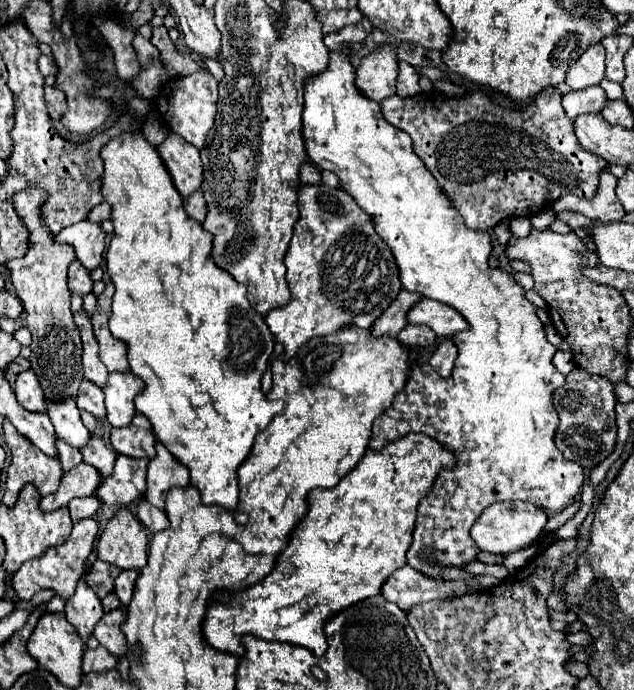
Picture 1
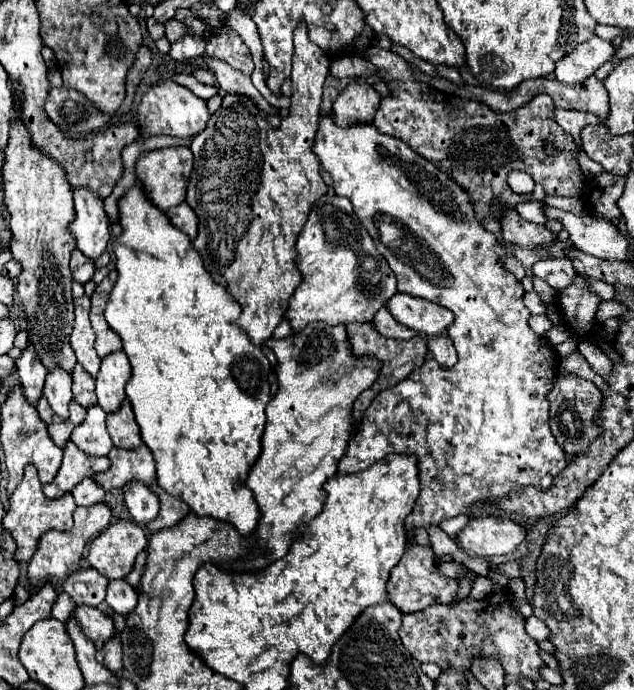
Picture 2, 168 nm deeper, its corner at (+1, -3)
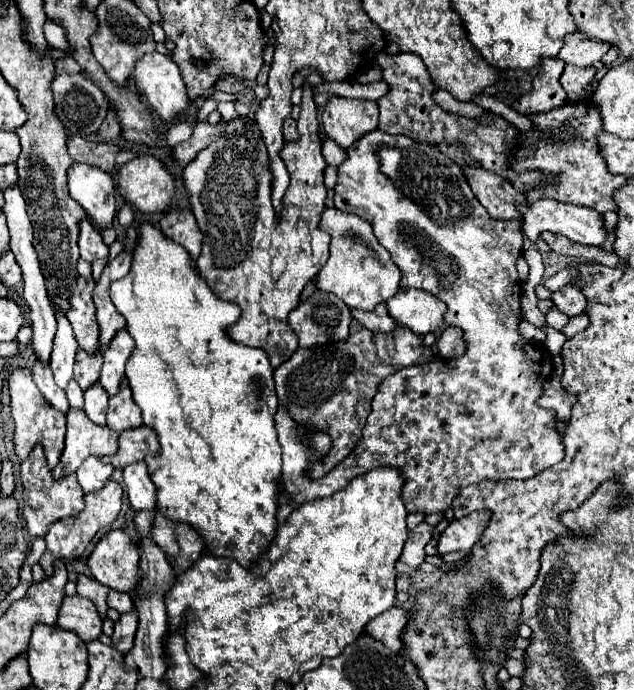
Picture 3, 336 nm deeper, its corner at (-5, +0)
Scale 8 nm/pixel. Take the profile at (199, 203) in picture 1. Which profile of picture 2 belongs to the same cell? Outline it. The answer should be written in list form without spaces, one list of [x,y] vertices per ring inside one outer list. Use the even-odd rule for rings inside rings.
[[[186,203],[176,205],[174,209],[168,209],[168,211],[166,211],[166,217],[170,219],[170,223],[172,223],[176,229],[180,229],[182,233],[186,233],[186,235],[190,237],[190,241],[194,241],[198,219],[194,217],[194,211],[192,211],[190,207],[186,207]]]

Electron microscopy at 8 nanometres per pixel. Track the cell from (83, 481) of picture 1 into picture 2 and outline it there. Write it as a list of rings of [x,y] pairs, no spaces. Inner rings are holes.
[[[68,439],[68,443],[64,445],[62,467],[56,473],[56,477],[44,487],[44,495],[48,499],[58,499],[64,493],[72,491],[74,485],[78,481],[82,481],[82,477],[94,477],[94,473],[106,471],[106,467],[110,467],[110,459],[108,457],[92,457],[92,455],[86,455],[84,451],[80,451]]]

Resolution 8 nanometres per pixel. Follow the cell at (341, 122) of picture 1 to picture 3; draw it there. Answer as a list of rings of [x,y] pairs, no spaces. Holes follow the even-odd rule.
[[[374,130],[372,134],[360,138],[356,146],[346,148],[346,154],[348,158],[338,166],[338,182],[334,186],[336,208],[352,212],[372,224],[378,242],[390,252],[394,264],[402,270],[402,288],[420,288],[446,302],[448,312],[444,314],[444,322],[464,330],[466,354],[458,360],[433,358],[426,364],[402,368],[388,376],[372,400],[372,412],[356,450],[352,450],[352,454],[348,454],[348,458],[344,458],[344,462],[340,462],[340,466],[328,474],[328,478],[320,478],[320,482],[304,478],[302,464],[307,464],[312,450],[319,452],[323,445],[327,445],[327,435],[302,437],[296,430],[296,422],[288,418],[288,410],[280,406],[274,422],[282,448],[284,490],[296,504],[304,504],[346,488],[352,478],[374,468],[394,466],[406,480],[406,510],[434,514],[452,508],[454,498],[464,486],[478,484],[482,480],[524,480],[558,464],[564,458],[564,444],[560,442],[556,414],[536,404],[542,384],[554,370],[550,368],[550,352],[546,346],[526,340],[518,328],[522,322],[522,286],[518,282],[516,260],[522,256],[522,222],[490,218],[490,214],[472,194],[462,168],[434,146],[418,146],[404,136],[402,156],[398,136]],[[390,148],[398,150],[400,158],[394,162],[394,166],[384,170],[382,150]]]

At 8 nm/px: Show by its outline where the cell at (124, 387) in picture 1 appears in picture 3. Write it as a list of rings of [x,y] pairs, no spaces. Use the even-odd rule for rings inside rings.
[[[120,330],[112,338],[110,346],[106,348],[106,352],[104,352],[104,366],[102,366],[102,374],[100,374],[98,382],[108,392],[108,396],[118,394],[120,384],[126,378],[124,368],[126,368],[126,362],[130,358],[132,350],[134,350],[134,340],[130,338],[130,334],[126,330]]]

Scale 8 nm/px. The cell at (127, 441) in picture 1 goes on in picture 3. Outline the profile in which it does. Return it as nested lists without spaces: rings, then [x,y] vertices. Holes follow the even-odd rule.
[[[124,380],[120,384],[120,392],[116,396],[110,398],[110,408],[106,414],[108,420],[108,428],[122,434],[124,430],[132,430],[142,426],[142,416],[140,416],[140,408],[136,406],[130,386]]]

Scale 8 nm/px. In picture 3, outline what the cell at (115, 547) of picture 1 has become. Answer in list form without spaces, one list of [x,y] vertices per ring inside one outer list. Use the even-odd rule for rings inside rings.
[[[110,530],[88,556],[92,576],[108,588],[130,592],[140,580],[140,544],[124,530]]]

